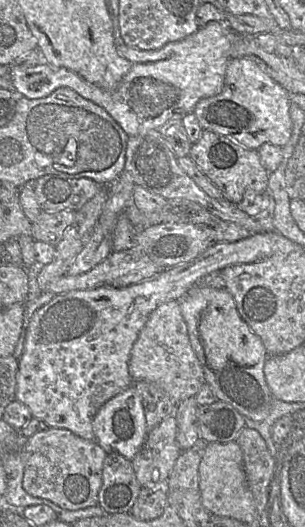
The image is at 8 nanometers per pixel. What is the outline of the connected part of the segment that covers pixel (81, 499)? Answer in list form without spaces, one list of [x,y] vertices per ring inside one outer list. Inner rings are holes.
[[[49,427],[25,438],[23,488],[30,495],[50,500],[67,510],[96,506],[107,455],[95,440],[84,439],[67,429]]]

